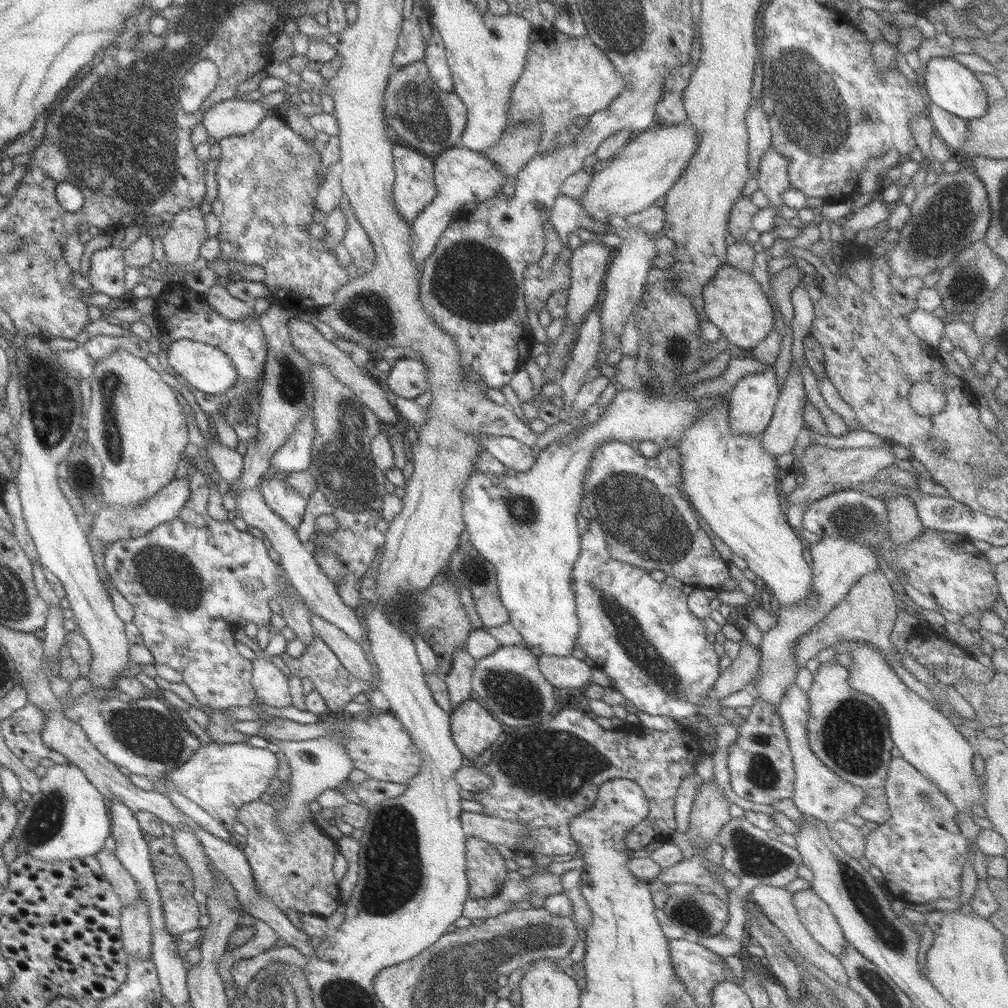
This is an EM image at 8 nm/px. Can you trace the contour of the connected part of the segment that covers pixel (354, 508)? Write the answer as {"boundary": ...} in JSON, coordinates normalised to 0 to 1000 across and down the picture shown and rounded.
{"boundary":[[[307,360],[307,376],[311,380],[311,444],[309,445],[309,456],[305,461],[305,468],[311,472],[313,486],[322,492],[329,504],[338,504],[344,508],[376,507],[379,502],[379,491],[383,490],[381,480],[382,472],[376,468],[370,456],[368,456],[367,438],[374,430],[378,429],[379,420],[374,413],[356,399],[356,395],[340,383],[324,365],[318,365],[314,361]]]}

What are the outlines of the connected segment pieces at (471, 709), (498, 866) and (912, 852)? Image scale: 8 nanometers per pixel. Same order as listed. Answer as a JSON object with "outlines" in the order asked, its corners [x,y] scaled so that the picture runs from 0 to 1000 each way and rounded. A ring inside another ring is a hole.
{"outlines":[[[[470,693],[457,696],[445,708],[447,735],[464,758],[497,728],[497,718]]],[[[465,830],[461,835],[463,891],[487,891],[503,871],[500,852],[487,837]]],[[[883,752],[876,779],[882,804],[882,812],[857,830],[855,849],[871,861],[875,867],[874,875],[888,883],[891,889],[905,897],[922,897],[932,891],[942,893],[951,887],[951,873],[954,859],[959,855],[960,834],[947,817],[947,799],[934,787],[920,771],[908,765],[894,752]]]]}

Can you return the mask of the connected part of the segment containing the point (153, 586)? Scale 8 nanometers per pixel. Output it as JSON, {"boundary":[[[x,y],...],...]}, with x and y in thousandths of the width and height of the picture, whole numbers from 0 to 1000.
{"boundary":[[[188,466],[186,480],[187,494],[175,514],[154,521],[143,531],[110,538],[103,546],[103,564],[110,573],[112,583],[132,602],[130,617],[140,630],[140,639],[151,650],[153,660],[164,660],[178,667],[180,677],[189,686],[193,694],[207,704],[245,701],[252,694],[252,686],[248,681],[247,655],[236,650],[230,627],[240,623],[243,618],[253,619],[255,623],[263,621],[267,625],[267,637],[262,649],[278,650],[283,645],[284,635],[277,626],[267,622],[270,607],[266,601],[267,595],[275,595],[275,588],[279,586],[275,576],[279,576],[285,582],[283,586],[299,596],[301,602],[305,603],[305,599],[289,583],[277,560],[267,555],[265,544],[259,535],[251,533],[245,527],[235,526],[227,516],[212,516],[205,510],[205,473],[196,466]]]}

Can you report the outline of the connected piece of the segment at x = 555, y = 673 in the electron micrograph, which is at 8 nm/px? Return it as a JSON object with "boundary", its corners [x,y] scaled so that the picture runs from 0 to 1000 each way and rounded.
{"boundary":[[[566,650],[533,651],[533,663],[547,682],[561,687],[577,686],[584,678],[586,662]]]}

